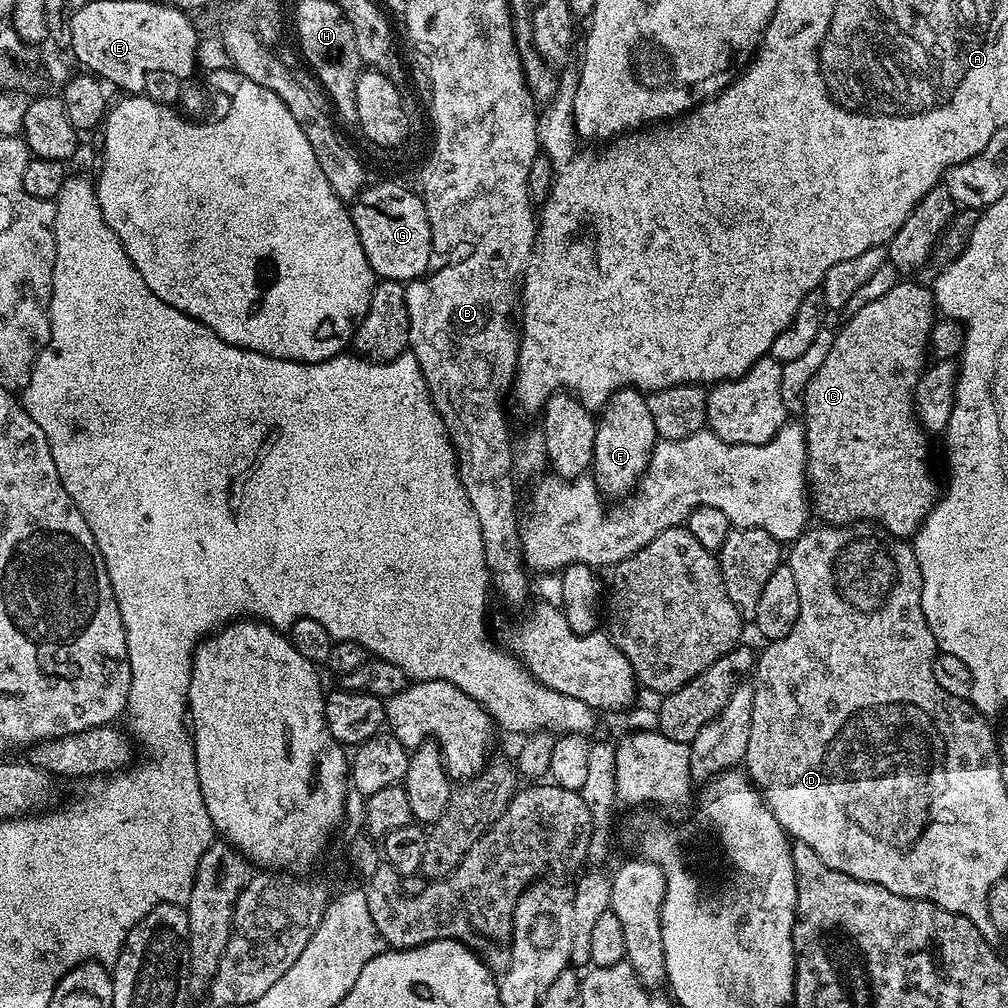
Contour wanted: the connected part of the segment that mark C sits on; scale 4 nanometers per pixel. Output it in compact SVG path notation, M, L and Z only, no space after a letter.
M897 282L893 288L886 290L886 294L882 294L882 298L874 298L874 302L866 302L866 306L862 306L862 310L858 310L858 314L848 316L845 319L845 324L838 328L833 338L833 346L830 348L830 352L826 355L826 358L822 361L817 372L809 380L809 384L805 386L803 396L803 411L802 411L802 423L804 425L804 437L806 438L806 450L808 451L808 486L810 489L810 508L814 513L817 521L823 522L825 525L830 524L853 524L856 520L870 520L873 524L879 524L880 527L886 528L890 534L899 536L901 538L915 537L916 533L920 531L920 528L924 524L924 519L928 517L929 510L936 505L938 499L938 488L936 492L936 480L932 477L932 472L928 469L928 440L923 428L920 426L920 421L916 418L916 409L914 407L914 397L916 394L916 382L920 378L920 373L924 371L926 367L926 359L924 360L924 352L926 356L926 349L929 347L932 338L932 325L936 323L938 319L938 309L936 307L936 297L931 287L923 288L920 284L904 284L904 282Z

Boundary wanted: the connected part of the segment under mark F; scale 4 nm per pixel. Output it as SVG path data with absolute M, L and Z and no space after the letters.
M619 388L599 409L594 434L591 475L605 498L623 498L636 486L656 449L654 418L650 418L648 397L638 388Z

